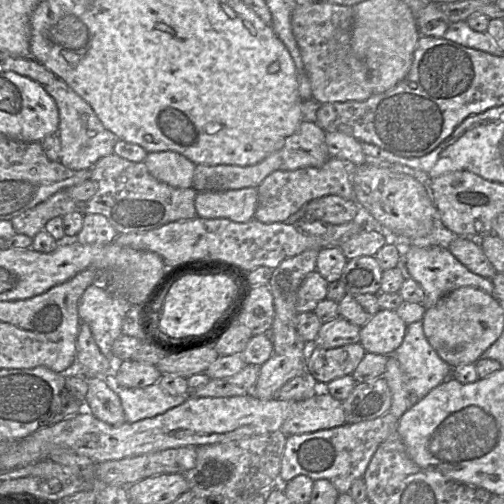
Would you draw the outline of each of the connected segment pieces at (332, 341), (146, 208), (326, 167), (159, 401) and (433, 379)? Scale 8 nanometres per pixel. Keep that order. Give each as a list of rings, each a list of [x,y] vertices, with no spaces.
[[[337,316],[329,322],[322,323],[313,345],[331,349],[358,343],[360,342],[360,328],[345,318]]]
[[[112,153],[93,165],[90,179],[96,182],[97,192],[85,203],[79,203],[77,211],[105,216],[118,234],[146,232],[197,216],[194,200],[198,192],[192,187],[174,188],[155,179],[144,162],[133,162]]]
[[[330,157],[321,167],[276,170],[270,173],[257,187],[258,197],[254,218],[263,223],[284,222],[303,204],[326,195],[337,195],[354,201],[352,167],[354,166],[338,157]]]
[[[114,377],[106,379],[121,400],[125,422],[135,423],[142,419],[163,414],[169,409],[184,403],[188,395],[171,395],[158,383],[143,388],[125,388],[115,384]]]
[[[422,320],[407,324],[403,341],[392,355],[409,377],[411,389],[418,399],[452,376],[453,368],[428,342]]]

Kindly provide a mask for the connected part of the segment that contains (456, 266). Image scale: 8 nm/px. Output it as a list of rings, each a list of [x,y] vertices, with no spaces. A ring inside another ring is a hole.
[[[441,245],[418,247],[408,246],[401,250],[401,263],[404,263],[408,274],[424,290],[423,306],[432,307],[448,293],[465,286],[479,288],[494,295],[491,279],[487,279],[467,269],[457,258]]]

